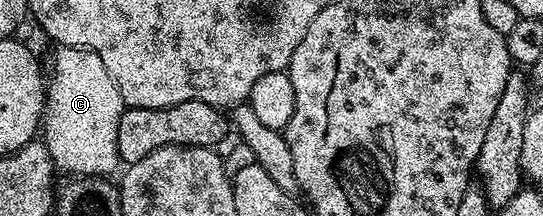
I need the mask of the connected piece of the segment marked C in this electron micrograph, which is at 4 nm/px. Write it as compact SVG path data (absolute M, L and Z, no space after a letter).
M63 46L55 49L56 57L52 60L52 77L46 80L46 103L42 117L42 139L50 150L53 165L60 168L64 174L73 177L99 176L107 177L108 172L121 163L118 154L118 122L125 110L124 99L116 83L110 78L102 58L88 48L66 48Z

